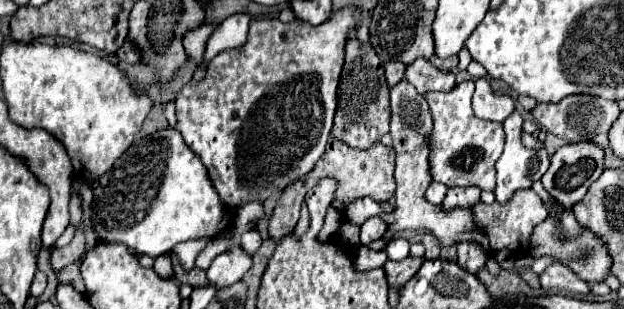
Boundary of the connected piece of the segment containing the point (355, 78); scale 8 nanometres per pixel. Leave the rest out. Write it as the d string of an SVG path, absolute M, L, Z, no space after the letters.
M347 39L331 135L335 139L341 139L351 149L369 149L389 133L389 85L383 71L385 67L369 43Z

